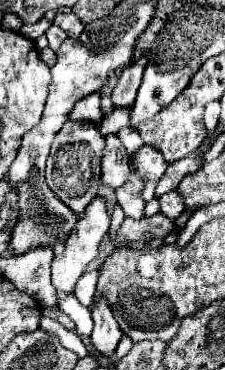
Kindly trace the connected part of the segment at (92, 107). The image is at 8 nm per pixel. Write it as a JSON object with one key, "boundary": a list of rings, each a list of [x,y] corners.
{"boundary":[[[97,92],[91,94],[91,96],[87,96],[87,98],[83,98],[83,100],[79,100],[73,106],[69,118],[73,122],[87,120],[87,122],[93,122],[93,124],[99,127],[102,121],[102,114],[99,112],[99,102],[101,102],[101,94],[97,94]]]}

